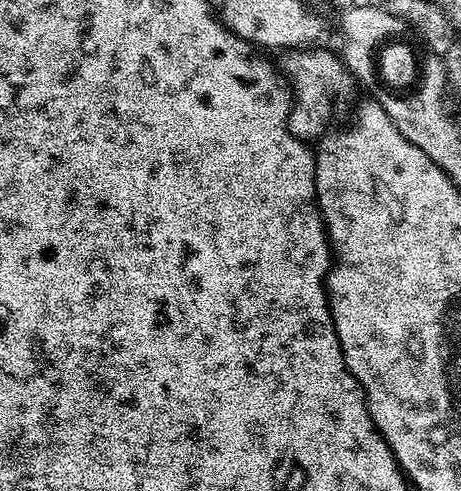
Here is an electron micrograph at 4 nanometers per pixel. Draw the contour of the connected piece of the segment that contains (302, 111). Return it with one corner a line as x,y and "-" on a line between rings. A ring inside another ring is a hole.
309,46
304,50
293,50
288,53
283,64
283,72
293,94
293,109
289,111
289,129
300,140
306,142
316,141
325,135
329,124
329,111
333,104
329,99
341,94
347,95
355,88
355,81
345,67
344,61
336,51
321,48
322,46

